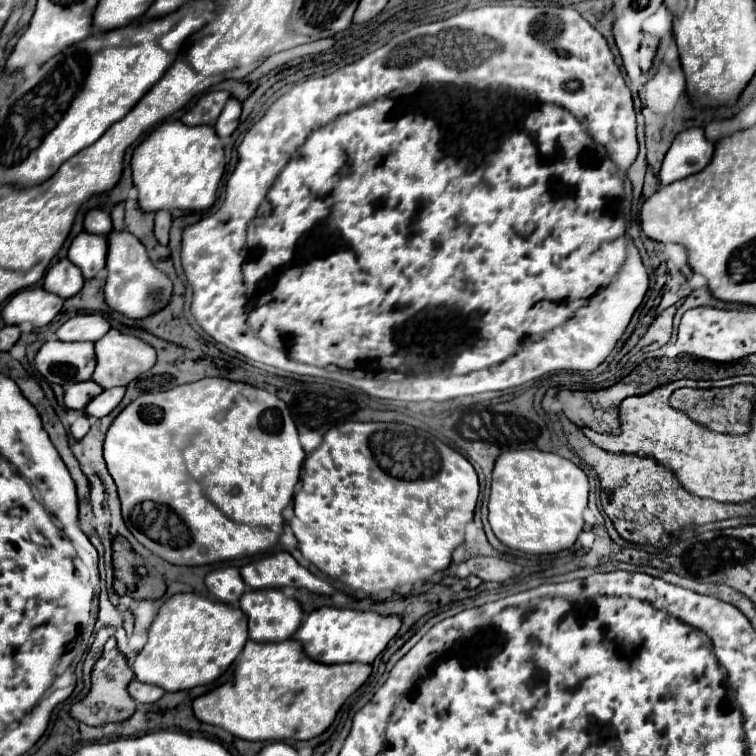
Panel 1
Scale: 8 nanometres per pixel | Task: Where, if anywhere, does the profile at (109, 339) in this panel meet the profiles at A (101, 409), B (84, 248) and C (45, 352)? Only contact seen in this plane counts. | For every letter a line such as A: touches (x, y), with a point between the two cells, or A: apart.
A: touches (115, 386)
B: apart
C: touches (96, 360)

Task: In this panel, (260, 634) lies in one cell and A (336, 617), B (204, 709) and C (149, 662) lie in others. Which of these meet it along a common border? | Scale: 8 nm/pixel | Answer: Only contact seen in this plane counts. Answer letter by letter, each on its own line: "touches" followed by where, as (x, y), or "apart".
A: touches (299, 626)
B: touches (269, 642)
C: touches (246, 618)

